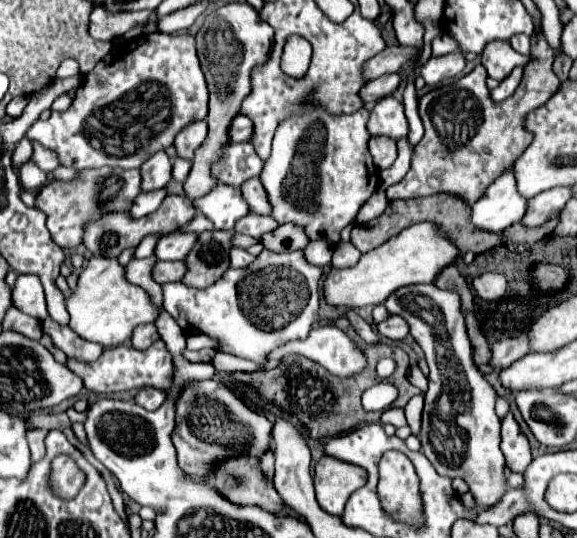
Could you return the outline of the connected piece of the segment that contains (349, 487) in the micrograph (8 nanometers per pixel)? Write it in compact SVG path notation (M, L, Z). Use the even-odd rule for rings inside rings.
M322 455L314 467L314 487L318 505L330 515L342 515L348 497L366 485L366 471L358 465Z

